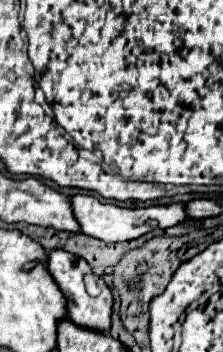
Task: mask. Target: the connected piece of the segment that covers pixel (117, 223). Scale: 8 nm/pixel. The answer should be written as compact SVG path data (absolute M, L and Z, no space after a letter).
M77 194L71 198L77 222L81 224L83 234L93 236L103 242L127 242L135 240L155 228L171 228L187 220L185 204L169 204L169 206L151 206L151 208L119 208L115 204L101 204L97 198L89 194Z

